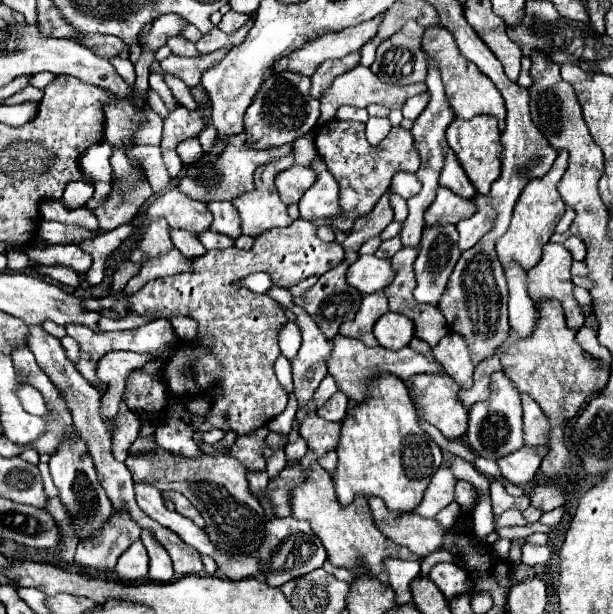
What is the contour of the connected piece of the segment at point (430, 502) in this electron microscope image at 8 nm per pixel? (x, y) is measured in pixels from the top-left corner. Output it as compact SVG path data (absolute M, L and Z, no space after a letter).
M440 468L428 484L422 504L418 504L414 512L424 518L434 518L444 506L454 502L454 486L456 486L456 478L452 476L452 470Z

